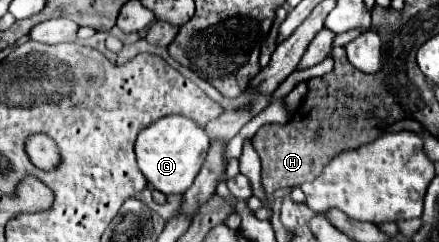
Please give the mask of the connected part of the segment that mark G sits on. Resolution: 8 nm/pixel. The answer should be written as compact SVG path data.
M169 115L155 121L139 133L135 143L137 165L147 179L147 185L165 195L179 195L191 187L193 179L197 177L203 165L207 149L209 137L205 135L205 131L195 121L183 115Z

